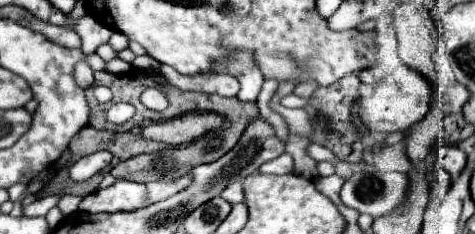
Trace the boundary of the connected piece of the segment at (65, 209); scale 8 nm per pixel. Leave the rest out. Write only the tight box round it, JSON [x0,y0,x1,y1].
[59,196,83,216]

